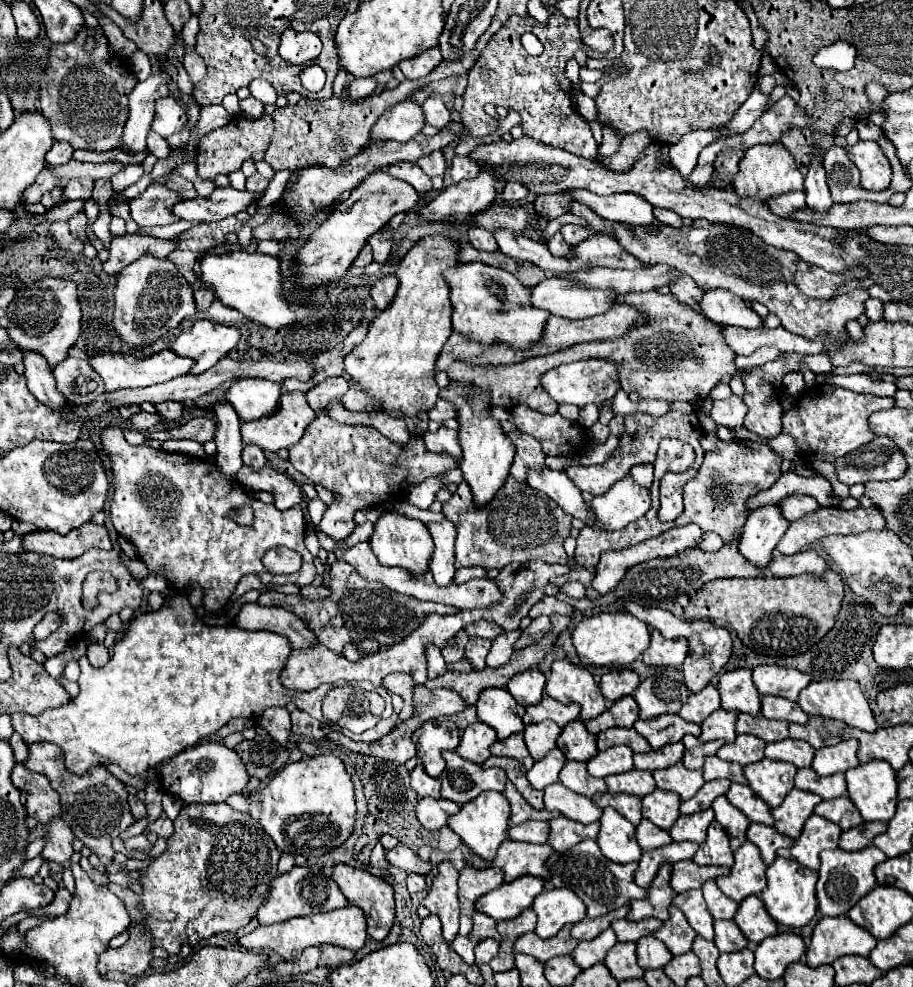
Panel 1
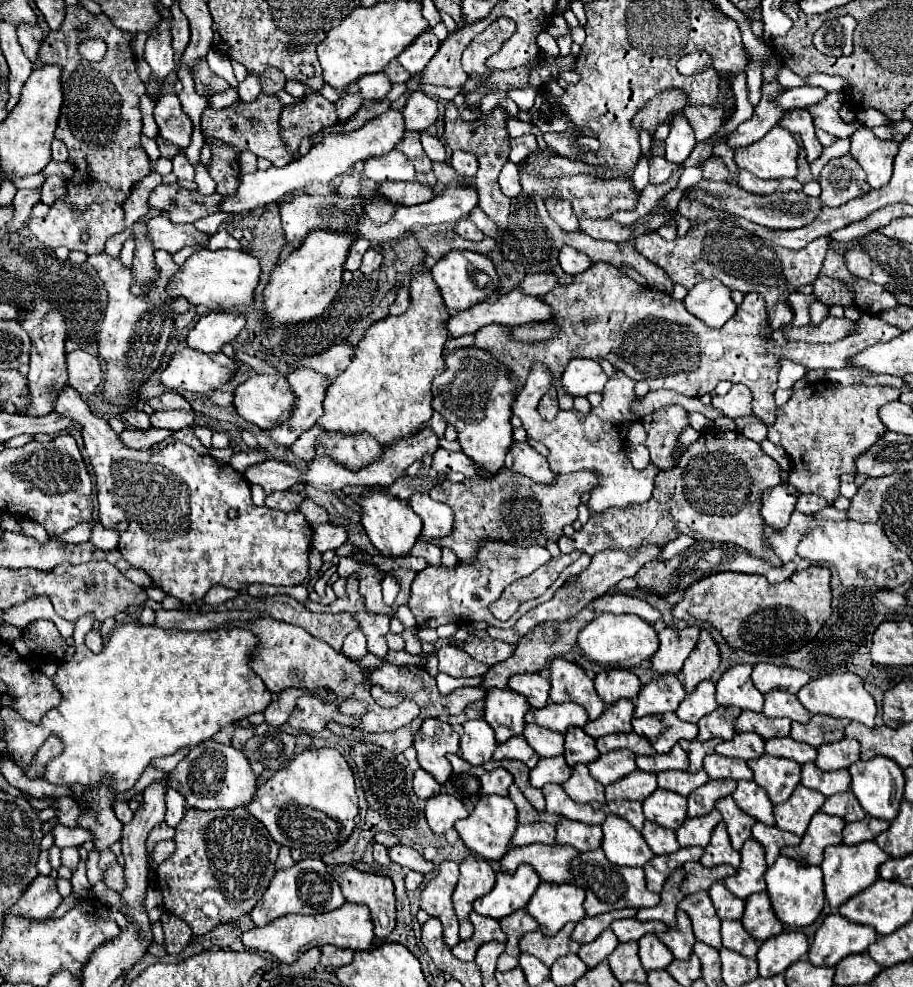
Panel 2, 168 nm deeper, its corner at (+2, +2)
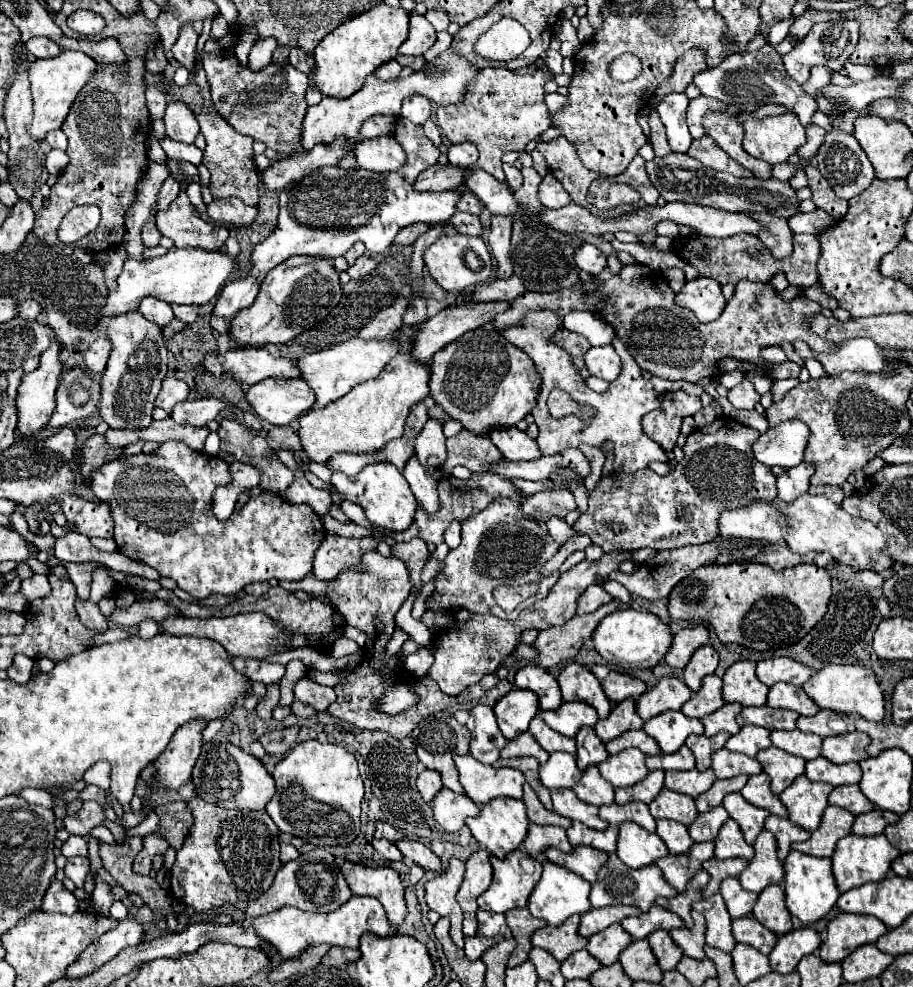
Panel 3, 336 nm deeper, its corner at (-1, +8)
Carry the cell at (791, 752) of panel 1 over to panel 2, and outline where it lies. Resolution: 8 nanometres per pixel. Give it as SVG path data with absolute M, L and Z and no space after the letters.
M783 737L783 739L769 739L765 743L765 751L769 755L775 755L775 757L785 757L785 759L793 759L797 761L799 765L805 765L809 761L815 761L817 757L817 751L815 747L807 745L807 743L799 743L791 737Z

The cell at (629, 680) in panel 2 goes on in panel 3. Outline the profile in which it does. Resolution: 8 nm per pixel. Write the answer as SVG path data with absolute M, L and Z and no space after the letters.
M594 665L590 669L596 679L600 681L606 697L612 701L612 703L620 703L628 697L640 697L644 691L646 691L646 683L636 679L636 677L630 677L630 675L624 675L624 673L616 673L612 669L608 669L606 665Z

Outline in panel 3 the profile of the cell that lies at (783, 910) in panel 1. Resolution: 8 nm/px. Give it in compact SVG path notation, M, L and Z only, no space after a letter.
M790 851L790 855L784 861L784 869L786 869L786 879L784 879L786 905L788 905L788 911L802 923L814 923L822 919L842 895L834 883L830 859L820 859L820 857L804 855L800 851Z

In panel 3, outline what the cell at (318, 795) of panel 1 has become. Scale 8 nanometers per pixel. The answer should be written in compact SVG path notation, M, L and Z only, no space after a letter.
M316 739L298 743L282 761L276 763L272 777L278 785L266 813L282 833L304 839L316 847L348 845L360 833L360 803L364 783L352 753L340 745L320 743Z

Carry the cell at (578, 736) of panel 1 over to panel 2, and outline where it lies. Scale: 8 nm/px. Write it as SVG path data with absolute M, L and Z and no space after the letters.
M573 727L565 733L565 759L567 765L573 767L577 763L591 763L599 757L595 747L595 739L589 737L581 727Z

